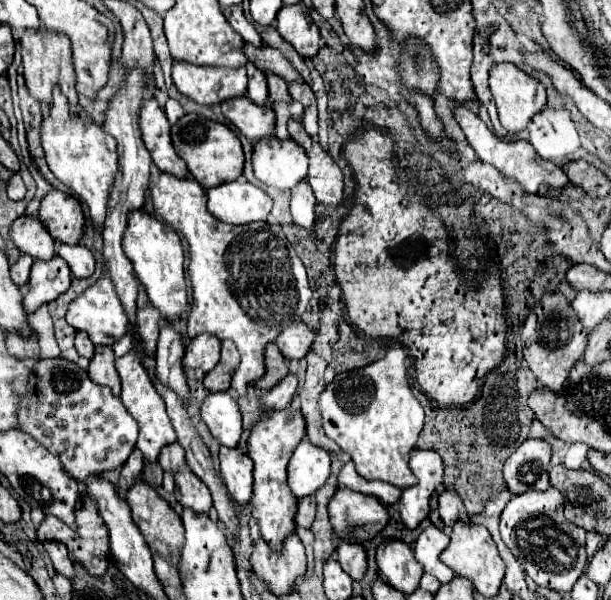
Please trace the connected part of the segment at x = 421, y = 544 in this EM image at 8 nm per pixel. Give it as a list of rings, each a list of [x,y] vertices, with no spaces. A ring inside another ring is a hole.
[[[429,526],[425,528],[415,546],[413,546],[413,552],[415,552],[415,560],[423,566],[425,572],[433,574],[441,584],[447,584],[449,580],[453,580],[453,570],[447,568],[441,560],[439,560],[439,554],[449,546],[449,536],[435,528],[435,526]]]

